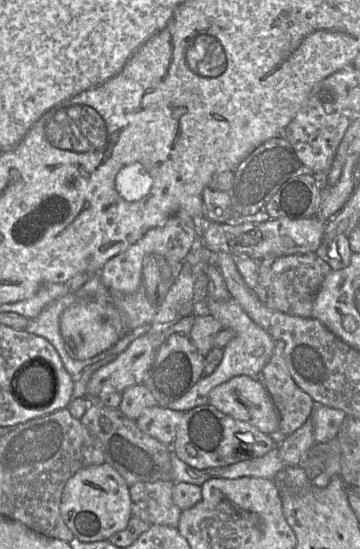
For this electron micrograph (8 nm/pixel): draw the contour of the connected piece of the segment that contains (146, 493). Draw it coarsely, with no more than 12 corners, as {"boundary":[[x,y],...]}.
{"boundary":[[174,481],[129,486],[132,516],[178,528]]}

